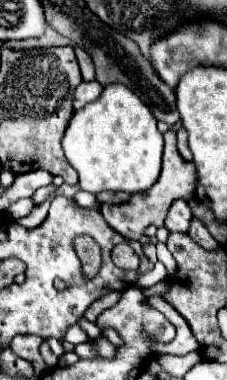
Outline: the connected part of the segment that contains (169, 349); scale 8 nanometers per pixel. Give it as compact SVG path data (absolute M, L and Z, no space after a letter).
M156 295L156 297L150 297L150 303L154 309L162 311L164 317L176 327L176 339L168 345L160 345L154 347L154 353L170 353L170 355L188 355L188 353L194 353L198 351L202 345L198 343L198 339L194 337L192 329L188 327L188 321L170 305L166 303L164 297Z

